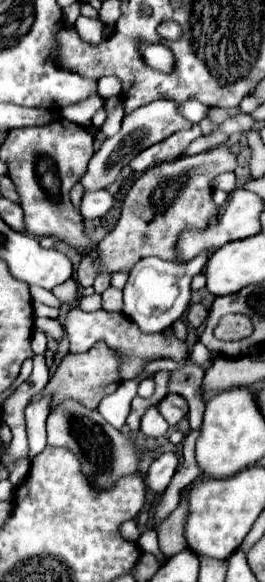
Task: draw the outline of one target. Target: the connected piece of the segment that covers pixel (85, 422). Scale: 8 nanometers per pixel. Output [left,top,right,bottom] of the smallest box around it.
[47,400,141,488]

